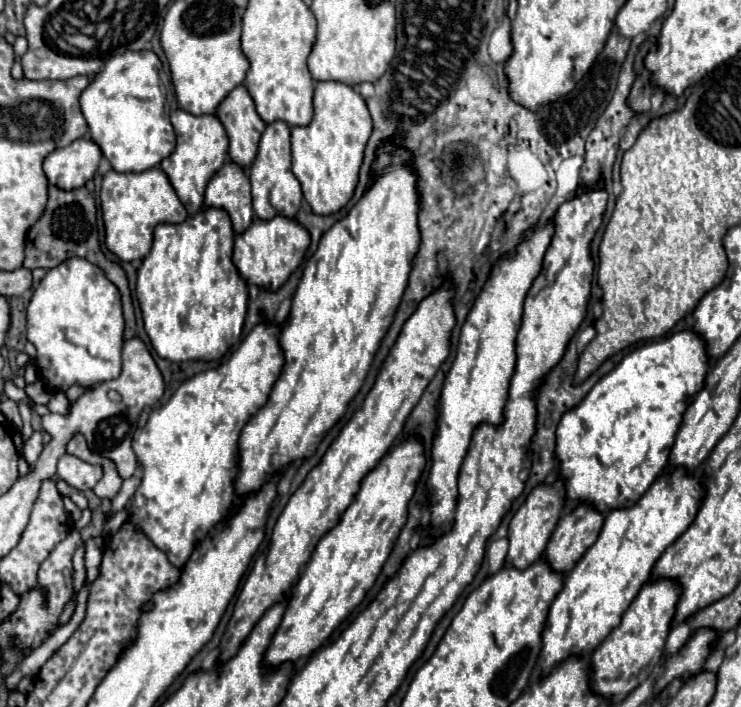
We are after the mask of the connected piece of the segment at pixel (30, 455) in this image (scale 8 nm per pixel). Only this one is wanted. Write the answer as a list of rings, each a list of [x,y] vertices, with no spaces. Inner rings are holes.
[[[34,432],[30,440],[24,444],[24,458],[28,460],[28,464],[32,464],[40,452],[42,452],[42,434]]]

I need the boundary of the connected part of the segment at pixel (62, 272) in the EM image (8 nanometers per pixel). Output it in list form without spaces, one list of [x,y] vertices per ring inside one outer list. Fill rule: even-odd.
[[[68,258],[64,264],[46,272],[38,288],[32,294],[32,300],[26,308],[27,340],[30,340],[38,352],[36,366],[52,390],[66,390],[70,384],[94,386],[106,380],[114,380],[122,370],[122,302],[118,288],[106,278],[104,270],[84,258]]]

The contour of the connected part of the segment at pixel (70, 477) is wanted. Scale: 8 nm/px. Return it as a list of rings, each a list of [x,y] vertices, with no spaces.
[[[64,454],[58,460],[58,476],[72,488],[84,492],[96,486],[96,482],[102,478],[102,468],[92,466],[72,454]]]

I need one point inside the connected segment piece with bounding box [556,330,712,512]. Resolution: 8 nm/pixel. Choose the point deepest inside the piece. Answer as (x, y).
(615, 443)

